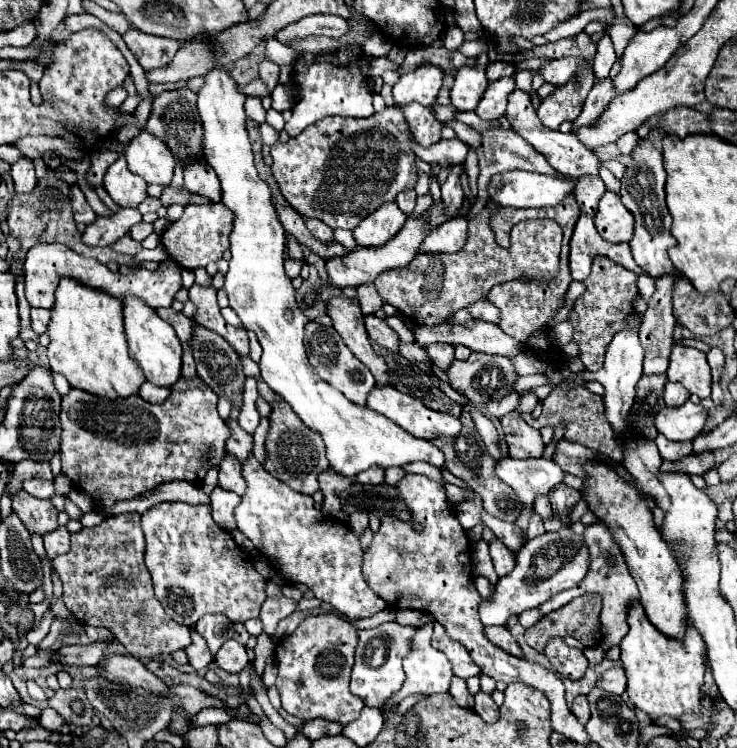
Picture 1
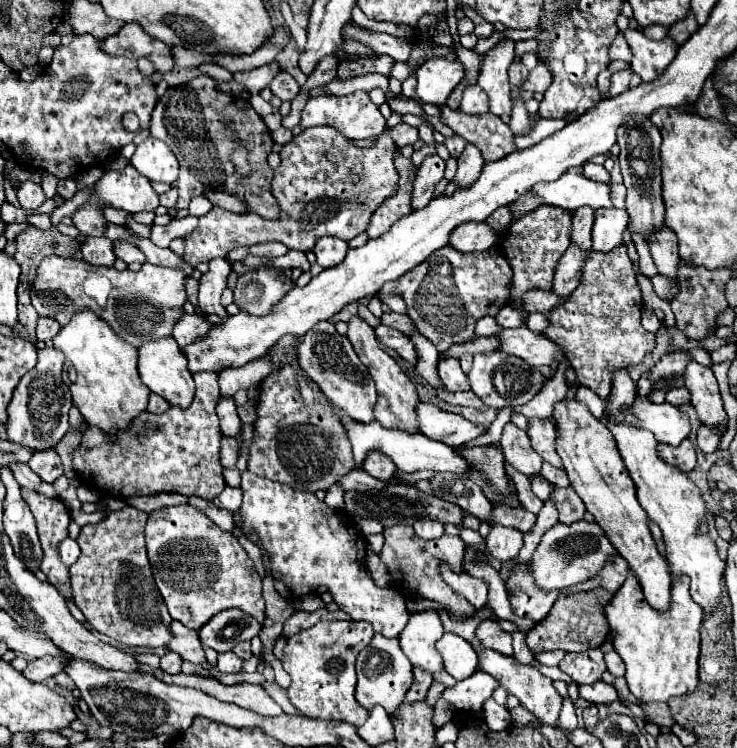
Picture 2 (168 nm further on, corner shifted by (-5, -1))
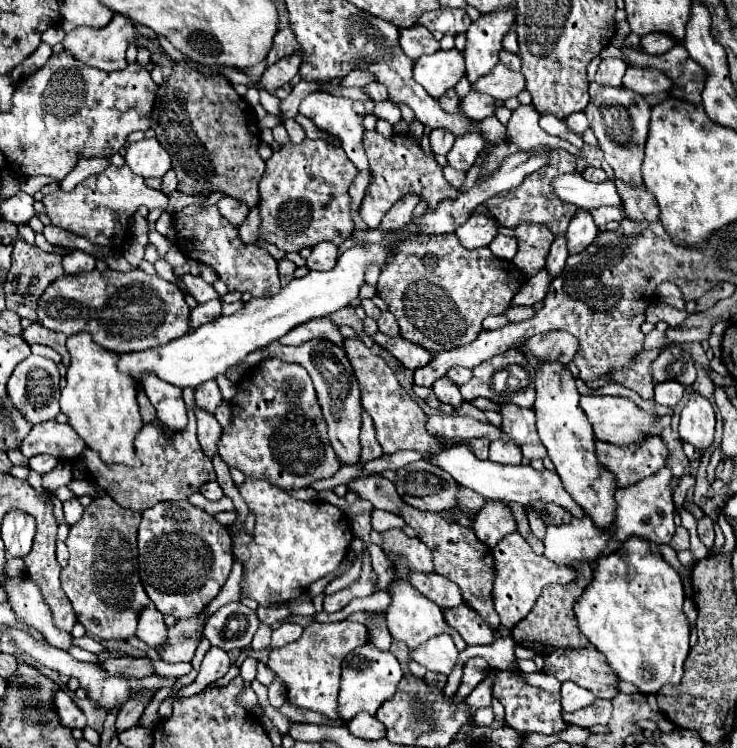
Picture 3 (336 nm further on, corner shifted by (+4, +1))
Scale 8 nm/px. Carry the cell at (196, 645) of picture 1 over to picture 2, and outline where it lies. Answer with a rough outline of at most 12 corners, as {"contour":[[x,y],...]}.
{"contour":[[178,621],[170,623],[174,637],[168,649],[184,661],[202,665],[204,649],[198,633]]}

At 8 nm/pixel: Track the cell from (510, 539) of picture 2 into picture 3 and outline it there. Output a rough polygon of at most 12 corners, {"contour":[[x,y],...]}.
{"contour":[[487,501],[473,519],[481,543],[493,549],[517,525],[505,503]]}

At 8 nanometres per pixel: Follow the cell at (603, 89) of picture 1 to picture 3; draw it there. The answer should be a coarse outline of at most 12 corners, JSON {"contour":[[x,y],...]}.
{"contour":[[617,57],[603,59],[595,81],[621,87],[627,63]]}

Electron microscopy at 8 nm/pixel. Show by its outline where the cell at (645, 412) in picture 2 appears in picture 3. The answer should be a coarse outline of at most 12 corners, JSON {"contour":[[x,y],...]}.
{"contour":[[581,397],[599,441],[647,439],[659,415],[627,397]]}

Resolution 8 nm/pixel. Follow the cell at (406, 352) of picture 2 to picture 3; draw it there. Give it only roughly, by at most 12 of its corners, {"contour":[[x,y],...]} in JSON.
{"contour":[[375,333],[373,341],[385,347],[407,369],[429,363],[431,353],[401,337]]}

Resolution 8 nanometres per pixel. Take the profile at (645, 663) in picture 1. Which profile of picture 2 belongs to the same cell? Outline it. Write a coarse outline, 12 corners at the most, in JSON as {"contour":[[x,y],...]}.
{"contour":[[634,573],[604,613],[640,701],[698,685],[702,609],[686,577],[658,613]]}

